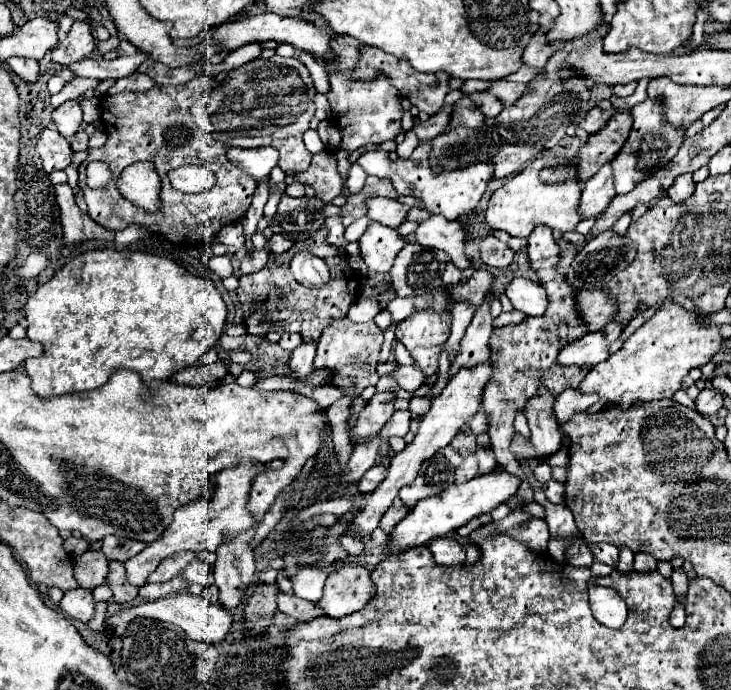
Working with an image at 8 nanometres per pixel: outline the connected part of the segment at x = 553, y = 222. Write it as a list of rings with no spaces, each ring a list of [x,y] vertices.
[[[544,155],[532,161],[522,173],[510,177],[504,187],[500,187],[486,209],[486,223],[492,229],[502,229],[512,237],[528,237],[536,225],[548,225],[560,231],[574,231],[582,221],[578,215],[578,203],[582,185],[576,179],[578,159],[564,159],[558,155]]]

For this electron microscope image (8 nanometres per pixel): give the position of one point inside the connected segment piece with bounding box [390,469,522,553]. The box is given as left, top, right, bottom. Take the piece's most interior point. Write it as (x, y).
(439, 515)

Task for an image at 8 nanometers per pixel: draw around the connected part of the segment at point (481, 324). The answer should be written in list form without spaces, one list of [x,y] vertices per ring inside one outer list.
[[[490,289],[488,297],[482,301],[480,307],[476,307],[474,319],[470,327],[466,329],[466,335],[462,339],[462,349],[450,367],[450,377],[460,369],[460,367],[472,367],[484,361],[490,361],[490,347],[488,339],[492,335],[492,315],[490,315],[490,301],[494,299],[494,291]]]

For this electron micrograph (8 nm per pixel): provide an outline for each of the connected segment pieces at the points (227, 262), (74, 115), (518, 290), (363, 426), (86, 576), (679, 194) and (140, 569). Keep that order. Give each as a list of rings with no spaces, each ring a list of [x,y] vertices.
[[[202,254],[200,257],[200,262],[204,266],[207,266],[209,270],[214,272],[221,279],[227,278],[233,273],[231,258],[229,255],[224,255],[224,256],[214,255],[209,260],[209,258],[205,254]]]
[[[64,101],[52,111],[52,121],[64,137],[72,137],[82,125],[82,107],[78,101]]]
[[[512,279],[512,283],[506,287],[506,295],[512,307],[524,315],[542,315],[548,305],[544,287],[530,279]]]
[[[394,389],[374,393],[374,397],[368,401],[368,405],[360,411],[356,427],[350,429],[350,439],[364,439],[368,435],[376,435],[384,427],[384,423],[392,417],[392,413],[396,411],[394,399],[396,399]]]
[[[84,551],[74,559],[74,577],[80,587],[94,589],[108,577],[108,561],[102,551]]]
[[[680,175],[680,179],[676,179],[674,185],[668,189],[668,197],[672,201],[684,201],[694,193],[694,187],[696,187],[696,183],[694,183],[692,175]]]
[[[272,461],[270,465],[244,463],[240,467],[220,471],[216,475],[216,497],[210,503],[194,501],[190,505],[176,509],[174,521],[170,523],[170,527],[152,545],[146,545],[136,557],[130,557],[128,561],[124,561],[126,579],[132,585],[142,587],[146,583],[148,575],[160,565],[162,559],[166,559],[174,553],[180,553],[180,551],[192,551],[192,553],[216,551],[222,541],[234,539],[236,533],[250,529],[252,521],[254,521],[250,511],[248,511],[248,491],[252,487],[252,477],[266,471],[266,469],[278,469],[278,467],[280,467],[280,461]]]

